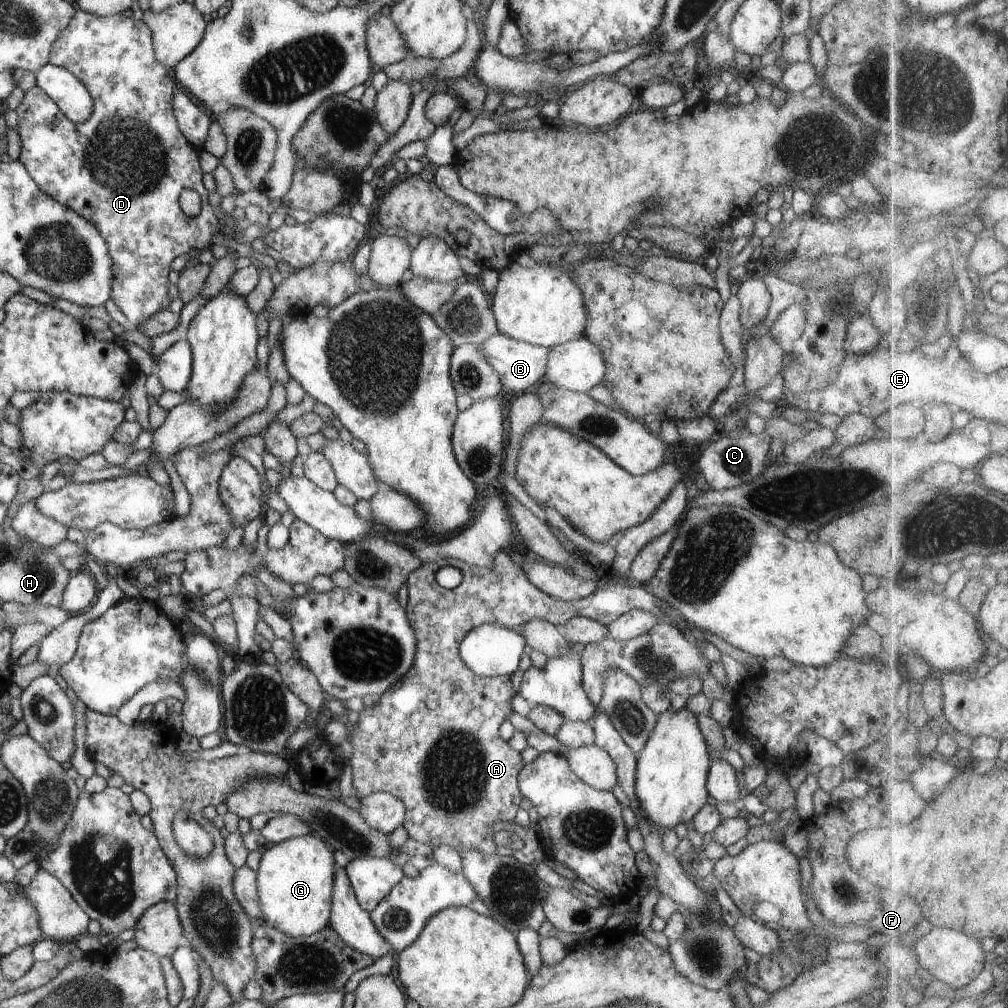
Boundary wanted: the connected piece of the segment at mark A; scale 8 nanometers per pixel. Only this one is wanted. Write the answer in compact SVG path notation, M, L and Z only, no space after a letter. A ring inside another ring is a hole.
M508 550L496 552L494 564L488 568L468 566L452 558L436 562L422 563L406 580L408 584L408 622L416 632L416 658L414 664L400 682L388 688L380 700L372 707L365 707L360 718L348 733L348 741L354 748L354 755L347 760L352 768L352 784L356 794L363 797L384 792L400 798L406 806L403 828L409 839L431 843L435 847L446 844L458 851L460 857L466 850L478 850L484 856L497 854L492 824L494 822L514 822L521 808L523 795L518 782L520 770L525 766L520 753L502 740L499 729L514 712L512 699L516 692L512 689L511 676L482 677L470 671L459 654L460 642L482 624L514 626L526 624L532 618L542 618L554 625L564 625L574 616L584 616L609 626L616 618L630 610L652 612L661 622L669 622L660 610L656 598L646 590L646 585L624 586L618 582L598 588L596 592L574 602L563 602L541 592L526 578L518 561ZM442 566L460 570L462 582L454 589L442 588L436 583L435 575Z

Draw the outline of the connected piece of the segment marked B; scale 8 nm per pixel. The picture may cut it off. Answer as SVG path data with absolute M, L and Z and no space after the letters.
M494 334L486 342L482 342L482 354L492 364L492 368L500 376L503 394L506 397L513 397L533 390L537 385L545 381L545 370L548 366L548 354L550 348L539 345L532 345L523 341L513 340L504 334Z

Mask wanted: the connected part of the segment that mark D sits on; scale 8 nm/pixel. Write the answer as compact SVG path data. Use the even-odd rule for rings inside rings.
M78 10L74 20L67 29L60 34L58 40L55 40L55 44L52 46L50 55L48 56L48 64L66 68L66 70L72 72L72 74L86 86L88 93L93 99L92 113L90 118L83 124L75 124L59 110L54 100L44 94L38 87L24 91L23 103L19 106L19 109L15 111L16 114L18 114L18 126L16 126L16 131L21 141L21 152L18 160L24 164L24 167L28 170L28 174L39 184L40 189L45 194L50 194L50 196L58 200L60 204L64 204L64 206L76 210L78 216L86 218L90 224L96 226L96 230L98 230L100 236L104 238L106 246L108 246L108 250L110 250L112 262L114 262L114 282L112 282L111 298L115 301L116 306L118 306L126 319L128 319L127 325L129 328L137 329L142 322L146 322L146 320L152 318L154 314L158 314L158 312L170 308L171 302L168 296L170 283L168 277L172 262L182 254L193 254L200 250L211 248L213 244L211 240L220 232L218 218L214 214L213 207L209 204L209 192L203 186L203 173L199 162L200 150L196 149L186 140L184 134L182 134L178 127L172 108L172 96L174 95L174 90L178 89L177 84L174 82L175 79L170 76L170 70L167 70L168 68L166 68L164 64L160 64L160 62L157 62L156 58L154 58L152 32L142 21L138 22L138 20L134 20L134 18L126 18L123 14L100 17L84 12L84 10ZM186 188L196 190L202 198L202 212L200 212L198 216L186 216L180 209L180 192L186 190Z

